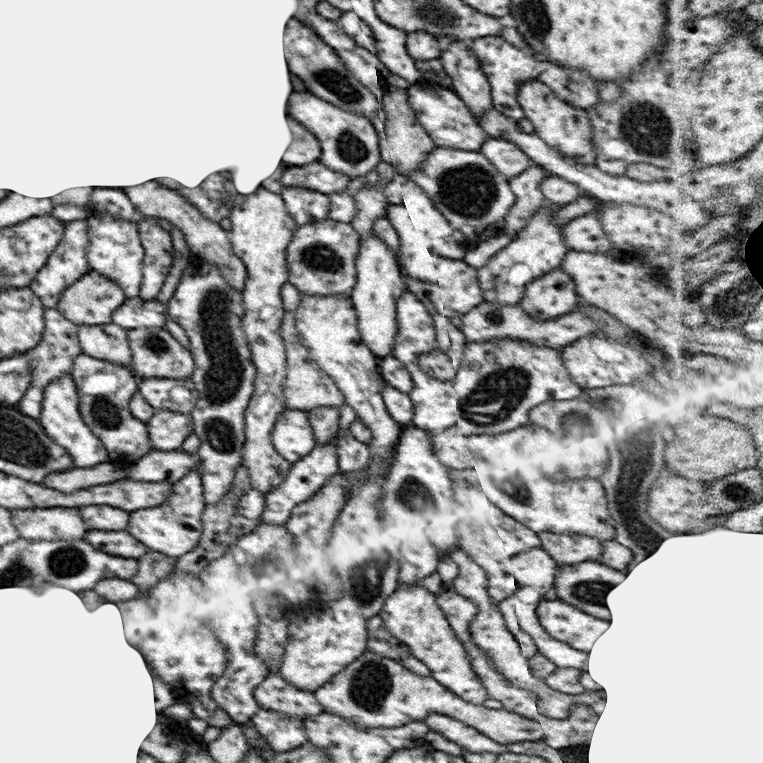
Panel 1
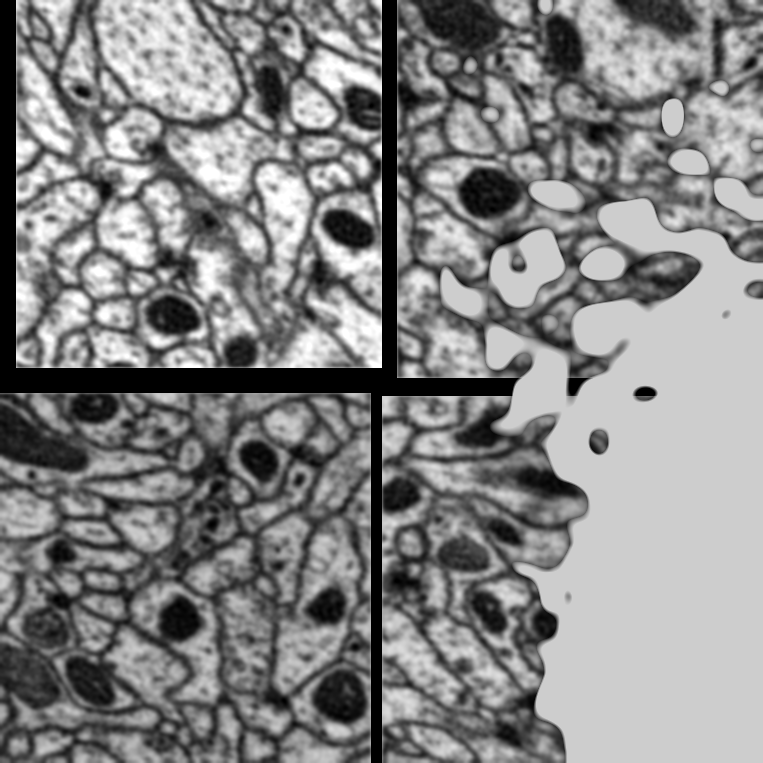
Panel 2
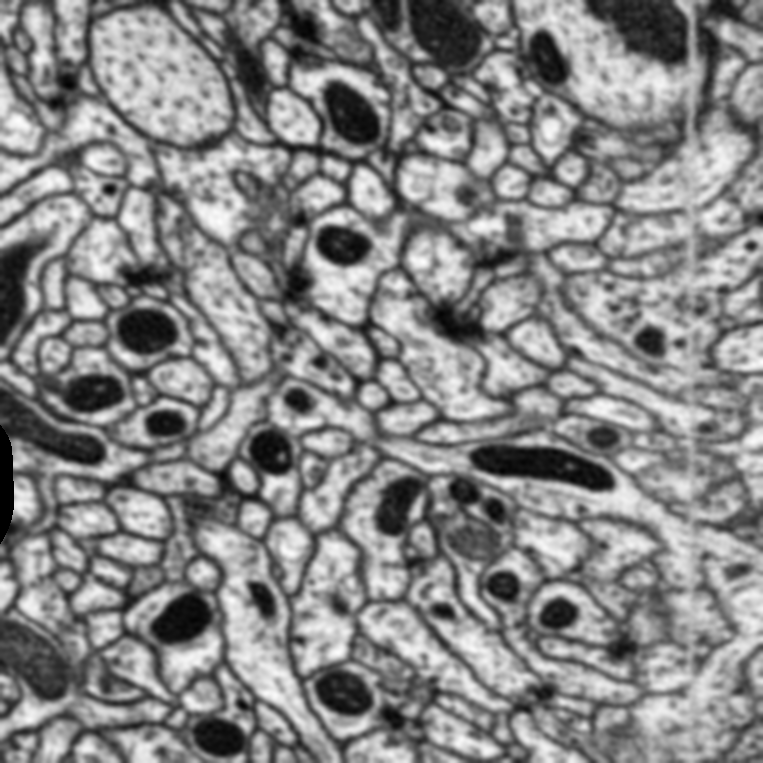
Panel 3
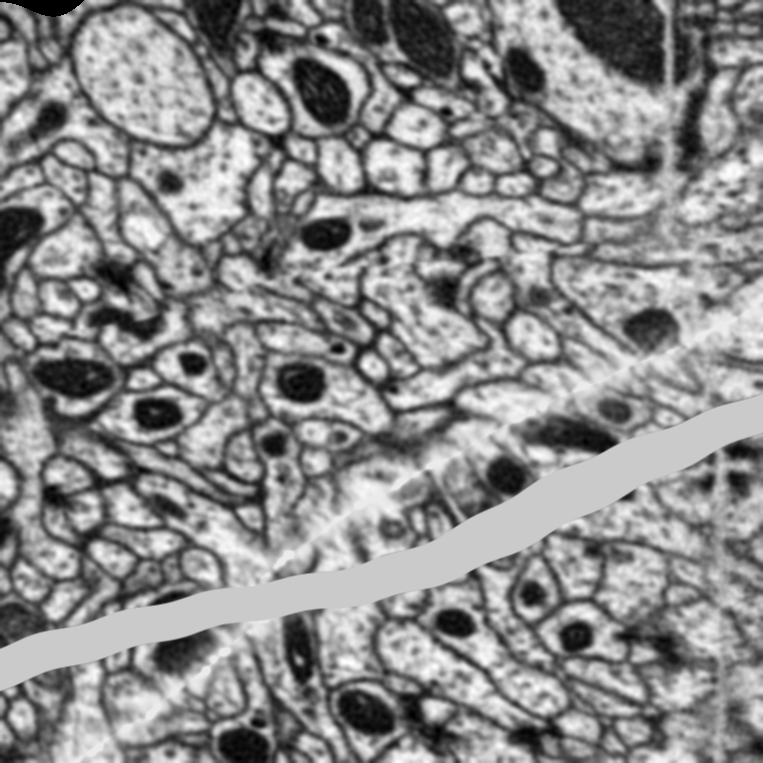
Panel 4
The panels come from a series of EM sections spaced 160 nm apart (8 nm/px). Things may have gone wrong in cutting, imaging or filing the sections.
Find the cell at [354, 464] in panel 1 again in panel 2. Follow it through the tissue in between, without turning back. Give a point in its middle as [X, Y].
[329, 408]

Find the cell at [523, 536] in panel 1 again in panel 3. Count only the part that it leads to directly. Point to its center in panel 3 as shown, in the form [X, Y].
[474, 524]

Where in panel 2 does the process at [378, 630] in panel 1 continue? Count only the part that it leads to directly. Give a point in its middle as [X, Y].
[356, 652]

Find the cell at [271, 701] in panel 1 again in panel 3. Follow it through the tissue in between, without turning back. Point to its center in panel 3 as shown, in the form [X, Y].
[270, 720]

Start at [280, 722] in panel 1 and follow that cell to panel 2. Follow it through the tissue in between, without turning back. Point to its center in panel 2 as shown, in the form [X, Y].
[258, 747]

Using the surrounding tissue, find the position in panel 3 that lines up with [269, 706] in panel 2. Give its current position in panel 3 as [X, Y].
[280, 695]

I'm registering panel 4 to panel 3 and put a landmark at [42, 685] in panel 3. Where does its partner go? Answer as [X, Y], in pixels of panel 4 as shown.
[56, 705]

